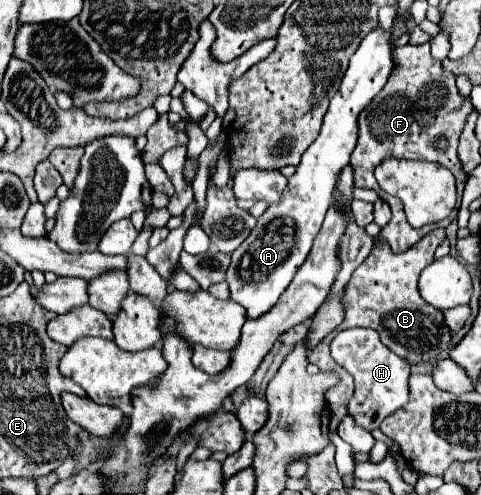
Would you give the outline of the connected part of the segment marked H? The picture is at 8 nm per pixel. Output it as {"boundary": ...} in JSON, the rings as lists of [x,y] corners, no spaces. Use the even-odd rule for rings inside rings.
{"boundary":[[[365,327],[339,331],[331,341],[331,357],[355,379],[355,395],[349,401],[347,409],[363,429],[367,431],[377,429],[387,415],[391,415],[395,409],[407,403],[409,399],[407,381],[411,375],[411,365],[405,363],[405,359],[397,357],[393,351],[389,351],[381,343],[377,331]]]}

